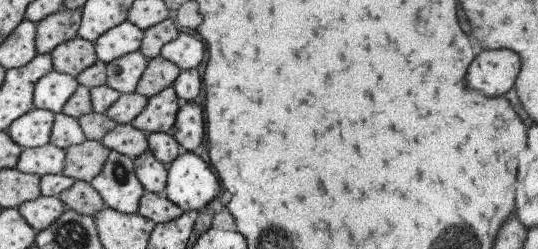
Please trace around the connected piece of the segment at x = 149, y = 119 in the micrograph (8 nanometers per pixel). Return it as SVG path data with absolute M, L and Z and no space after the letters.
M172 87L163 88L147 100L142 112L129 123L147 136L150 133L168 133L180 103Z

